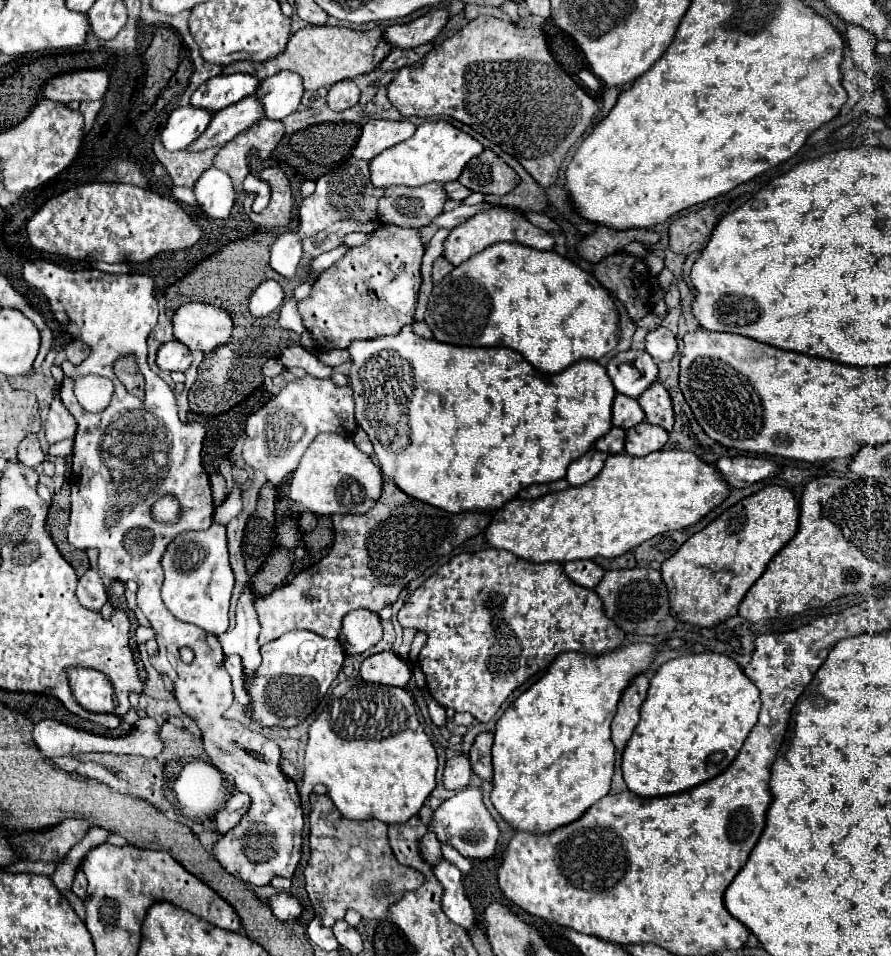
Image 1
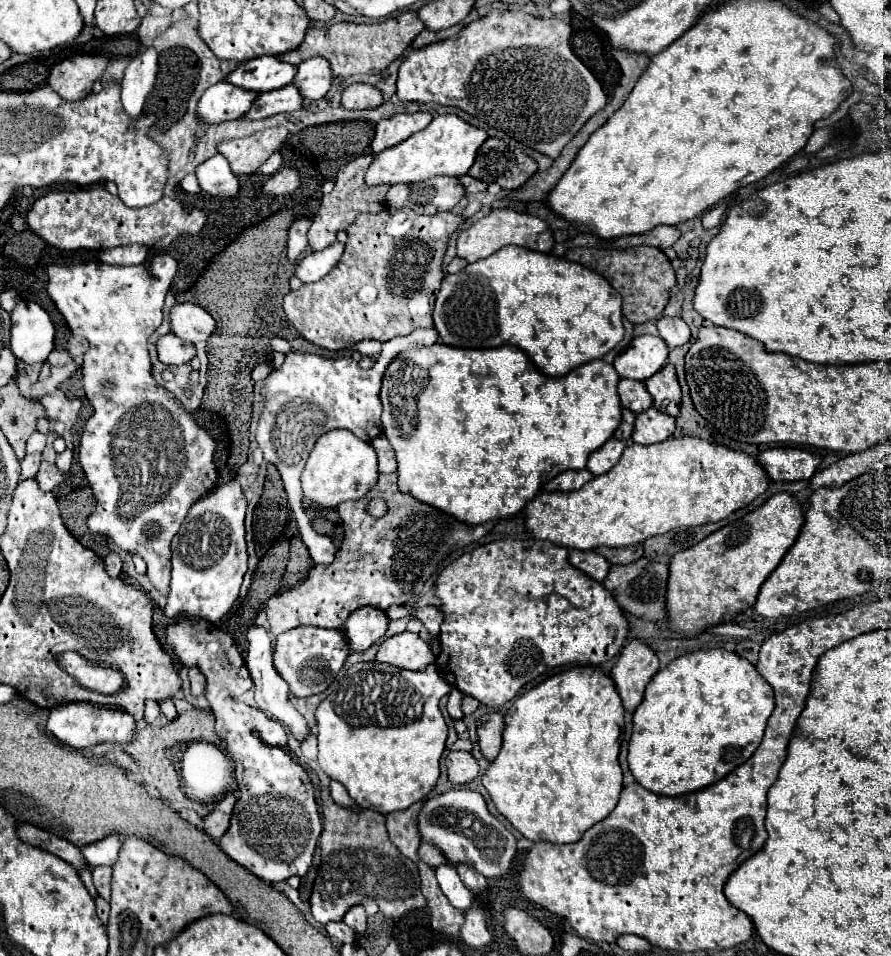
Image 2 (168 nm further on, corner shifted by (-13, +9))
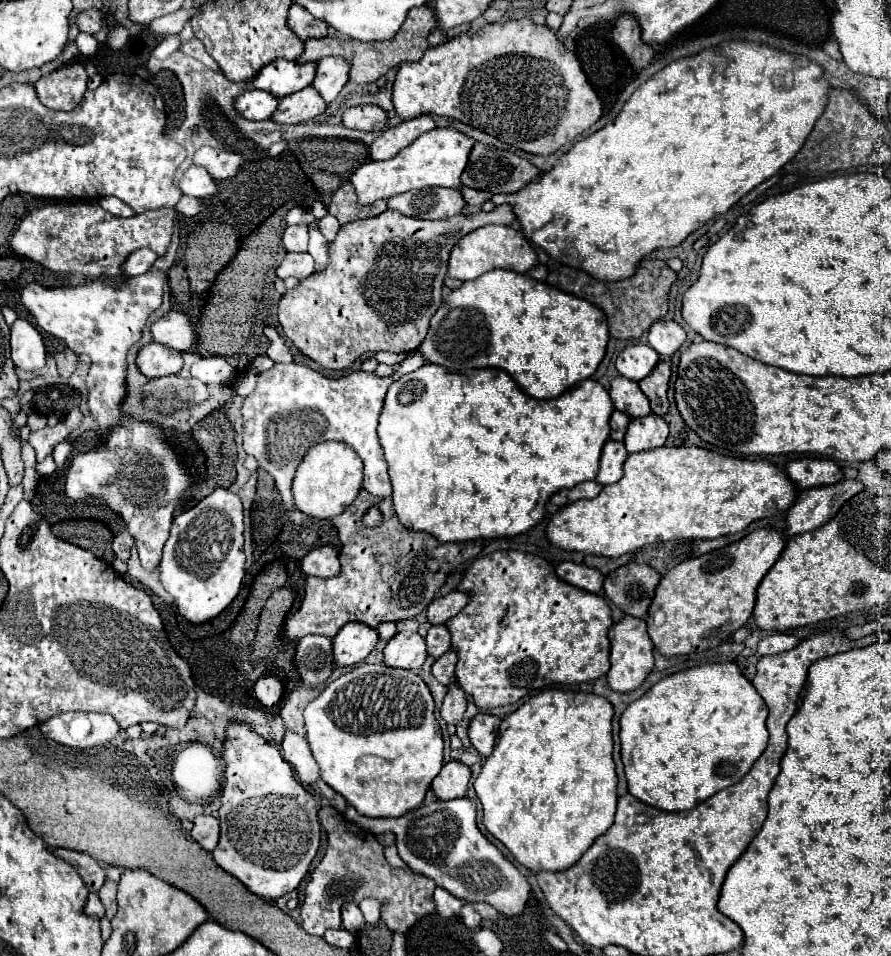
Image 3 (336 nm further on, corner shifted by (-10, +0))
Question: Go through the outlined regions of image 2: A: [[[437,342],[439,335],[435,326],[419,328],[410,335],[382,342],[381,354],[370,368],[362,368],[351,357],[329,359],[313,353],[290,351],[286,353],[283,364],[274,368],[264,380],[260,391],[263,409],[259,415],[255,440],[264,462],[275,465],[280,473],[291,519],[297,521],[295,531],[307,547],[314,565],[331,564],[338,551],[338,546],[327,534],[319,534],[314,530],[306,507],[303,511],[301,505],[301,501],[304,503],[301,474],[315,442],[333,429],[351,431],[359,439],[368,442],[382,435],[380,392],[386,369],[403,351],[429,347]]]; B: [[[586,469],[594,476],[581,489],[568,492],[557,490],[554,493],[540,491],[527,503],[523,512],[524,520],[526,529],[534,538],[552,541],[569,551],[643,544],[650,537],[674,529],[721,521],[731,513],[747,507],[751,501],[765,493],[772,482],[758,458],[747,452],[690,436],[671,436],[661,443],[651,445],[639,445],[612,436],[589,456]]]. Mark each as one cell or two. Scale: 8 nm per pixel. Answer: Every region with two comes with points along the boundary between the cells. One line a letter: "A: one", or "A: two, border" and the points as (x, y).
A: one
B: two, border (628, 442), (619, 460), (606, 472), (594, 476)

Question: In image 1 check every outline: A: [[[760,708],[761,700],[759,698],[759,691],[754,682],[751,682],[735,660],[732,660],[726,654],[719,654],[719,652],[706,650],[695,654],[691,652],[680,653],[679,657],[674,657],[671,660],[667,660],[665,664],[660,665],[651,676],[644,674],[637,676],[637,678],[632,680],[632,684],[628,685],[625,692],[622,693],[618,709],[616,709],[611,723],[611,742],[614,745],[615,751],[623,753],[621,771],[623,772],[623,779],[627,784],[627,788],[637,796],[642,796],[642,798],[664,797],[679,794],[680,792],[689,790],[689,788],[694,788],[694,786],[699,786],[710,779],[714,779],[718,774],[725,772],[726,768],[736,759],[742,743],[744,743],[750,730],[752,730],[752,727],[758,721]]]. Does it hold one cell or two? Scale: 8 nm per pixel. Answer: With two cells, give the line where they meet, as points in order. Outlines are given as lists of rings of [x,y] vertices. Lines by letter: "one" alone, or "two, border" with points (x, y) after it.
A: two, border (650, 676), (647, 693), (639, 709), (639, 719), (622, 750), (623, 752)

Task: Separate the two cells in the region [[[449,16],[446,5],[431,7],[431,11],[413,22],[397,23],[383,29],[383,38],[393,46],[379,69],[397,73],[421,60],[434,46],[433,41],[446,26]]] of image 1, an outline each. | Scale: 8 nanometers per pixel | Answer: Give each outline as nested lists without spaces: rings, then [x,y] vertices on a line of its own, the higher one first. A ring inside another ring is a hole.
[[[446,5],[431,7],[431,11],[413,22],[397,23],[383,29],[383,38],[393,48],[409,49],[431,43],[443,30],[449,16]]]
[[[431,42],[417,46],[416,48],[392,48],[388,55],[384,57],[382,63],[380,63],[379,69],[386,73],[397,73],[397,70],[406,66],[411,66],[412,64],[415,64],[415,62],[418,62],[418,60],[421,60],[421,58],[423,58],[433,47]]]

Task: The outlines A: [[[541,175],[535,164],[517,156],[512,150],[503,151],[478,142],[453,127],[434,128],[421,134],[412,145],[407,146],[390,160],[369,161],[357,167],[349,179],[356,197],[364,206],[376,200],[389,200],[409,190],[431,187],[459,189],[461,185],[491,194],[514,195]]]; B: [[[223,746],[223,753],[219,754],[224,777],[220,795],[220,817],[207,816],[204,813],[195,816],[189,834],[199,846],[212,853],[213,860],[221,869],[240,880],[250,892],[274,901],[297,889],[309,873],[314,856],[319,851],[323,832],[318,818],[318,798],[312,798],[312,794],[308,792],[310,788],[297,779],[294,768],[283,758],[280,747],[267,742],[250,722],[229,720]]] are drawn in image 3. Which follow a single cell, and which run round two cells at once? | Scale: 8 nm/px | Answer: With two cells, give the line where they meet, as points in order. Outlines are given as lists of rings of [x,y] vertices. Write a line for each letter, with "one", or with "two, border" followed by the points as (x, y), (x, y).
A: two, border (477, 141), (471, 148), (467, 163), (461, 173), (461, 184)
B: two, border (219, 818), (218, 842), (212, 852)

